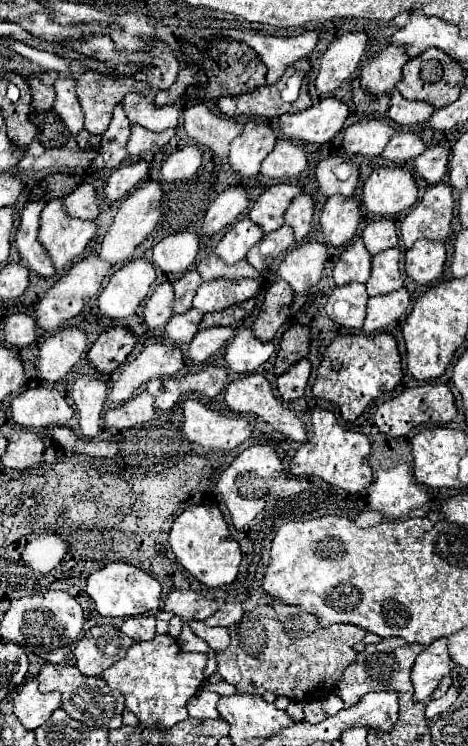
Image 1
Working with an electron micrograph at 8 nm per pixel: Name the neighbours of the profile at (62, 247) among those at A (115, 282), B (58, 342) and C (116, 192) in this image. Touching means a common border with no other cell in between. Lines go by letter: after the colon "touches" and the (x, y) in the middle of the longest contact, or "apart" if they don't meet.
A: apart
B: apart
C: apart

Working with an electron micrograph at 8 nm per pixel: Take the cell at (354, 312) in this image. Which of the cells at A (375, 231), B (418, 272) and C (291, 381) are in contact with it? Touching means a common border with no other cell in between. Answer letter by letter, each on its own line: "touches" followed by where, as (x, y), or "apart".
A: apart
B: apart
C: apart

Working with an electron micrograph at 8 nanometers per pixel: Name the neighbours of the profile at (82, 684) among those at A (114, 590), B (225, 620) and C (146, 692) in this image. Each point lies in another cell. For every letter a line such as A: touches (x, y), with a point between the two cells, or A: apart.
A: apart
B: apart
C: touches (115, 689)

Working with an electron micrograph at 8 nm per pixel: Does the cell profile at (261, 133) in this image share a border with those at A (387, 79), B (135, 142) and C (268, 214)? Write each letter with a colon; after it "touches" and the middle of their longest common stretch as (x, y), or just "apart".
A: apart
B: apart
C: apart

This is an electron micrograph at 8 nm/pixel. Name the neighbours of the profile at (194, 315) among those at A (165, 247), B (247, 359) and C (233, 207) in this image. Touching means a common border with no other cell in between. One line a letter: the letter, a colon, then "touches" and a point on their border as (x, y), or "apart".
A: apart
B: apart
C: apart

